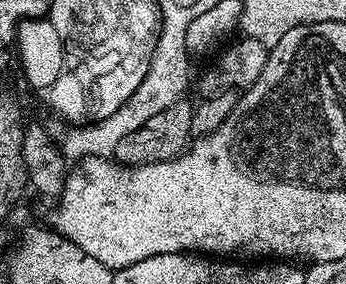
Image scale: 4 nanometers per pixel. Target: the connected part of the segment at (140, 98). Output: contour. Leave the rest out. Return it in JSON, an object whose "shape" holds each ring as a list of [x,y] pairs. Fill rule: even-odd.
{"shape":[[[179,27],[163,29],[154,50],[153,64],[140,89],[136,89],[136,93],[132,93],[132,97],[128,97],[128,101],[104,121],[73,126],[66,137],[66,147],[64,143],[65,156],[72,161],[81,161],[87,155],[109,156],[117,143],[123,137],[128,137],[128,133],[136,133],[136,129],[140,129],[148,117],[156,117],[160,109],[168,109],[168,105],[179,102],[186,91],[186,59],[188,52],[184,45],[184,31]]]}

